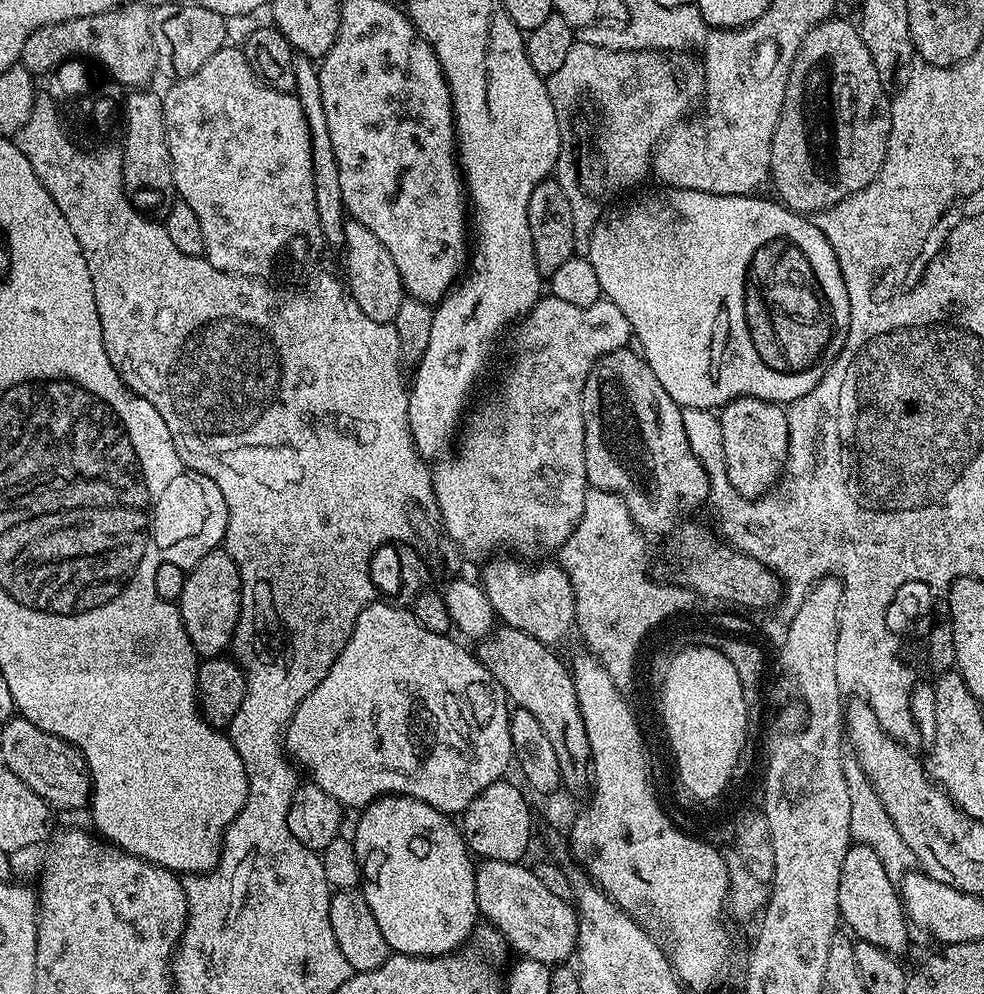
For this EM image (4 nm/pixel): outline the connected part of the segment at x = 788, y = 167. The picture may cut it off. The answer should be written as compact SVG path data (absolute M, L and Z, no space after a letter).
M829 18L823 20L822 23L818 26L814 26L810 30L810 34L806 34L806 38L802 42L802 46L794 58L792 69L788 75L786 98L782 102L782 110L778 118L778 126L774 130L772 149L770 150L770 166L772 167L770 173L771 187L776 187L777 194L775 193L775 195L778 197L779 203L783 204L785 208L789 208L790 211L801 214L824 212L830 206L842 202L850 194L854 194L858 190L870 186L870 182L874 182L874 178L878 174L878 170L886 158L886 150L890 142L892 102L890 99L890 92L884 89L884 84L886 84L885 77L878 74L878 66L874 66L874 58L870 58L870 50L866 46L866 42L862 42L859 27L857 27L853 21L851 24L848 20L836 19L837 18Z

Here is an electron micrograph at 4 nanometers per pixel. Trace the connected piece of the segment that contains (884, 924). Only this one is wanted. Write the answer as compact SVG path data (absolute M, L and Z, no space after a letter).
M851 843L846 850L846 858L842 858L842 874L838 874L838 910L840 919L845 925L849 924L851 935L857 941L878 946L883 952L889 952L891 956L899 957L900 952L908 948L909 921L904 911L904 901L900 899L897 881L886 874L886 866L882 866L882 858L870 850L865 844Z

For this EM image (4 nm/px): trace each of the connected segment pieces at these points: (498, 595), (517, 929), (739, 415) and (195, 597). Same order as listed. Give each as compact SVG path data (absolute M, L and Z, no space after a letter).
M508 554L489 559L483 565L485 568L482 587L488 595L492 611L507 627L521 628L526 634L538 638L538 642L556 646L556 643L574 628L574 590L570 586L570 578L559 563L540 563L544 562L525 562Z
M480 860L475 865L476 877L474 886L476 887L476 906L479 915L487 923L496 928L508 942L509 949L513 953L519 954L523 959L542 962L549 966L560 966L565 963L568 955L570 957L577 951L576 930L577 918L576 909L571 903L551 890L546 890L542 886L539 875L527 868L527 863L498 862L497 860Z
M743 396L732 400L719 409L720 445L724 451L724 465L728 481L738 494L742 494L748 500L755 500L771 492L779 481L784 463L788 460L788 413L781 405L771 404L768 400L759 400L753 396Z
M228 552L206 554L191 568L184 577L178 607L188 642L194 646L197 657L219 656L231 645L240 617L240 571Z

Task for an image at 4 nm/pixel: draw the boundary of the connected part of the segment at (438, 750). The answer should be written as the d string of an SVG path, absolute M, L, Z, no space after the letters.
M379 602L367 604L362 614L358 614L358 622L354 622L354 630L342 654L338 654L334 666L330 666L326 678L322 678L322 682L318 682L318 686L314 686L314 690L310 690L306 698L302 698L298 710L294 710L288 727L284 730L285 753L301 769L304 767L308 771L307 779L311 783L326 790L326 794L333 796L345 809L363 810L375 800L379 800L381 796L412 796L415 800L434 806L434 810L439 812L463 813L475 796L495 780L501 779L507 773L504 771L507 770L508 763L510 765L513 763L514 753L508 725L510 701L504 694L504 687L494 678L494 674L490 674L490 670L486 670L486 666L482 666L480 659L469 649L467 652L462 645L455 644L451 640L451 635L430 633L416 621L407 607L397 606L392 602L384 603L388 604L379 604Z

